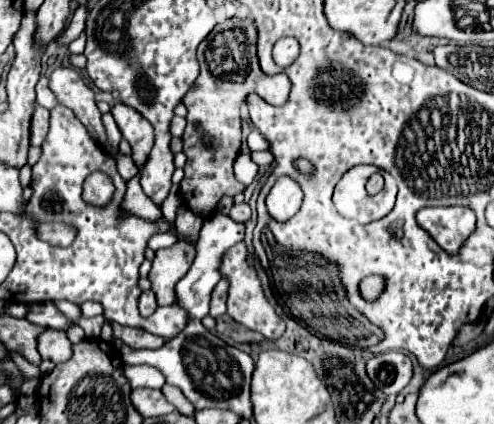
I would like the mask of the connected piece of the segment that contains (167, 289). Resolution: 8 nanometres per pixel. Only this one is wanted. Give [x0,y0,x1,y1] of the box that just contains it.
[149,241,195,306]

